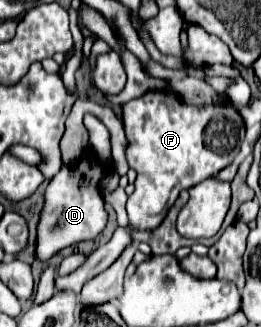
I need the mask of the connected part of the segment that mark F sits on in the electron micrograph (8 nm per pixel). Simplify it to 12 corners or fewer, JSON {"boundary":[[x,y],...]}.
{"boundary":[[172,92],[122,104],[138,172],[130,222],[56,290],[78,294],[160,226],[182,190],[230,166],[242,118]]}

